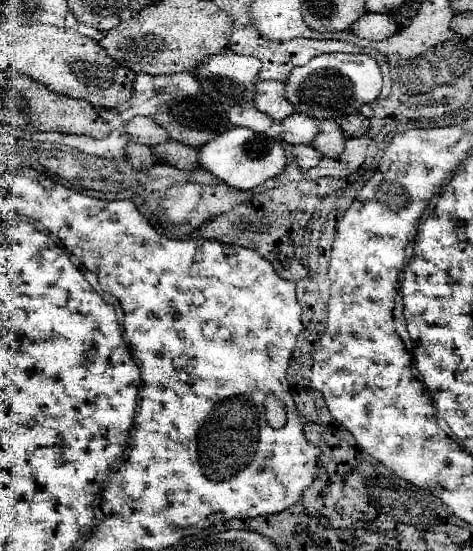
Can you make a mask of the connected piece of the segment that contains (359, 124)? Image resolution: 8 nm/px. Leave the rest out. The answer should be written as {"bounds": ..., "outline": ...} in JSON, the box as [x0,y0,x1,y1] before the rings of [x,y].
{"bounds":[340,114,370,136],"outline":[[[350,114],[350,116],[340,118],[340,126],[348,136],[362,136],[362,134],[366,134],[370,120],[364,118],[362,114]]]}

